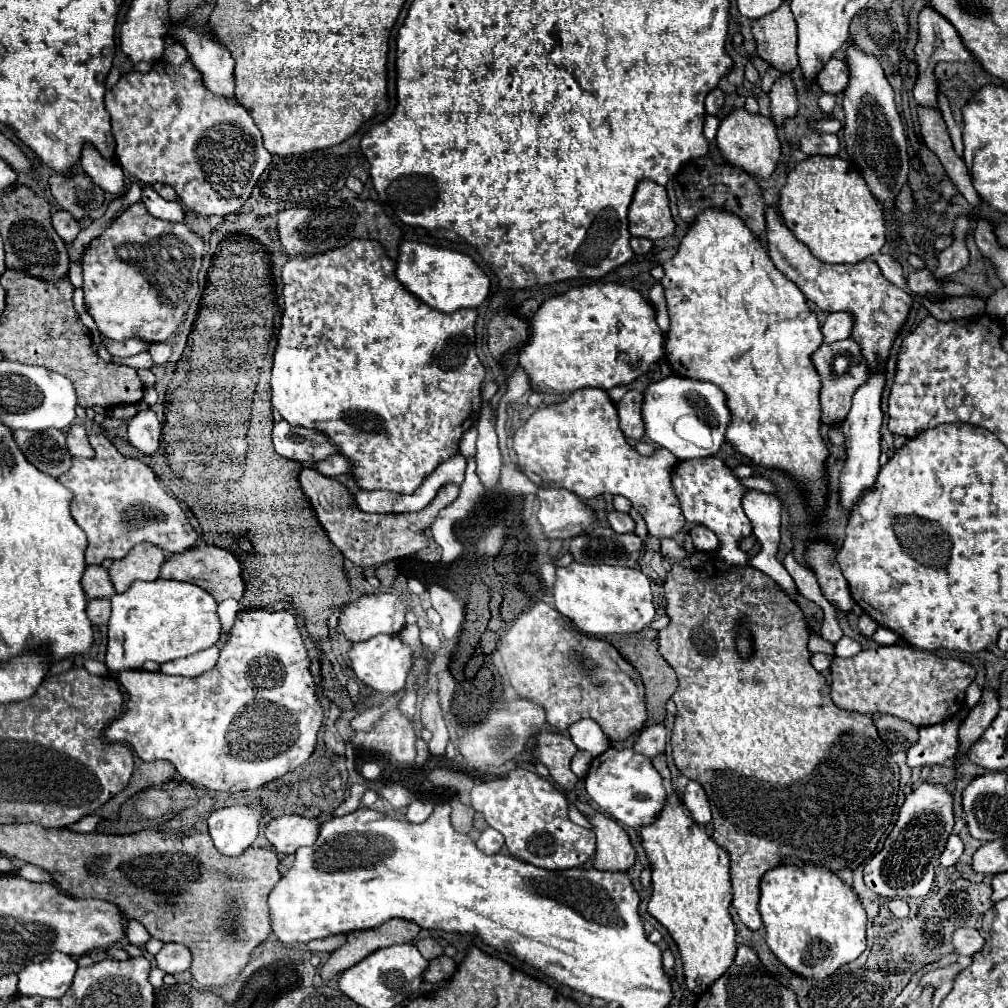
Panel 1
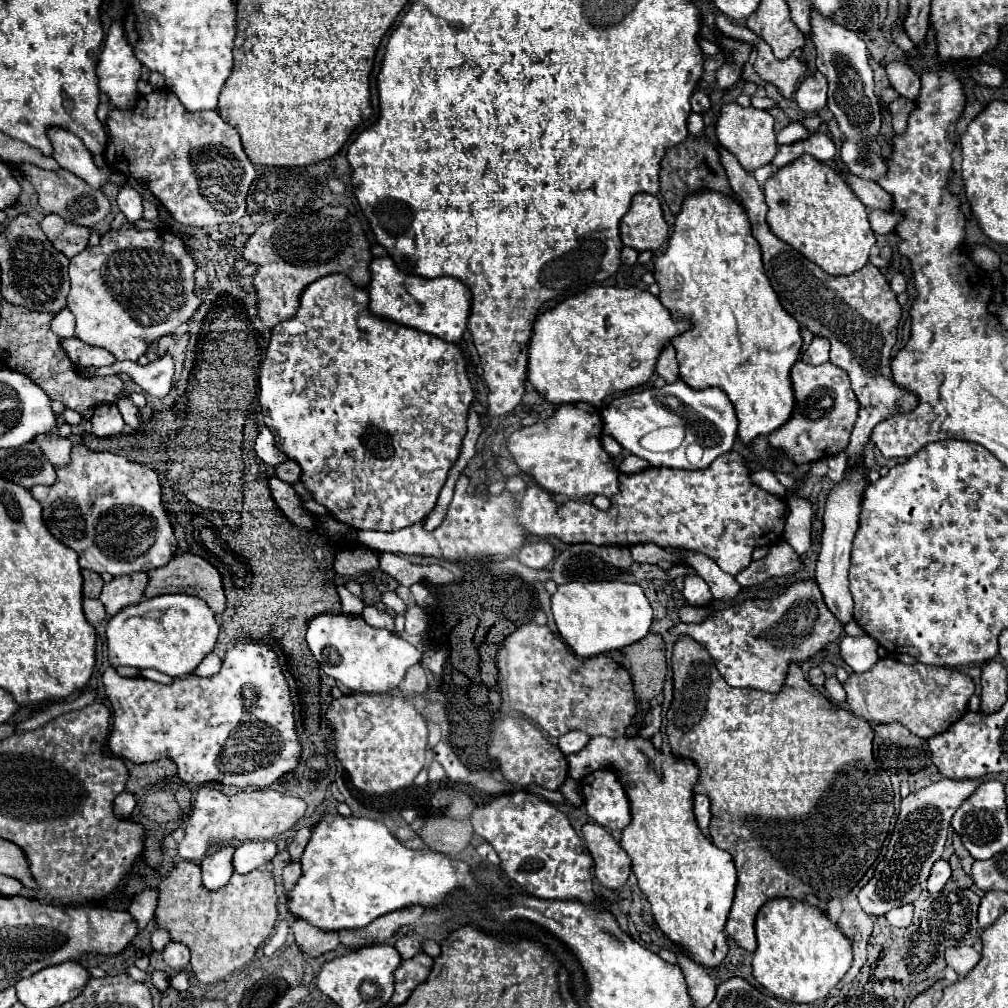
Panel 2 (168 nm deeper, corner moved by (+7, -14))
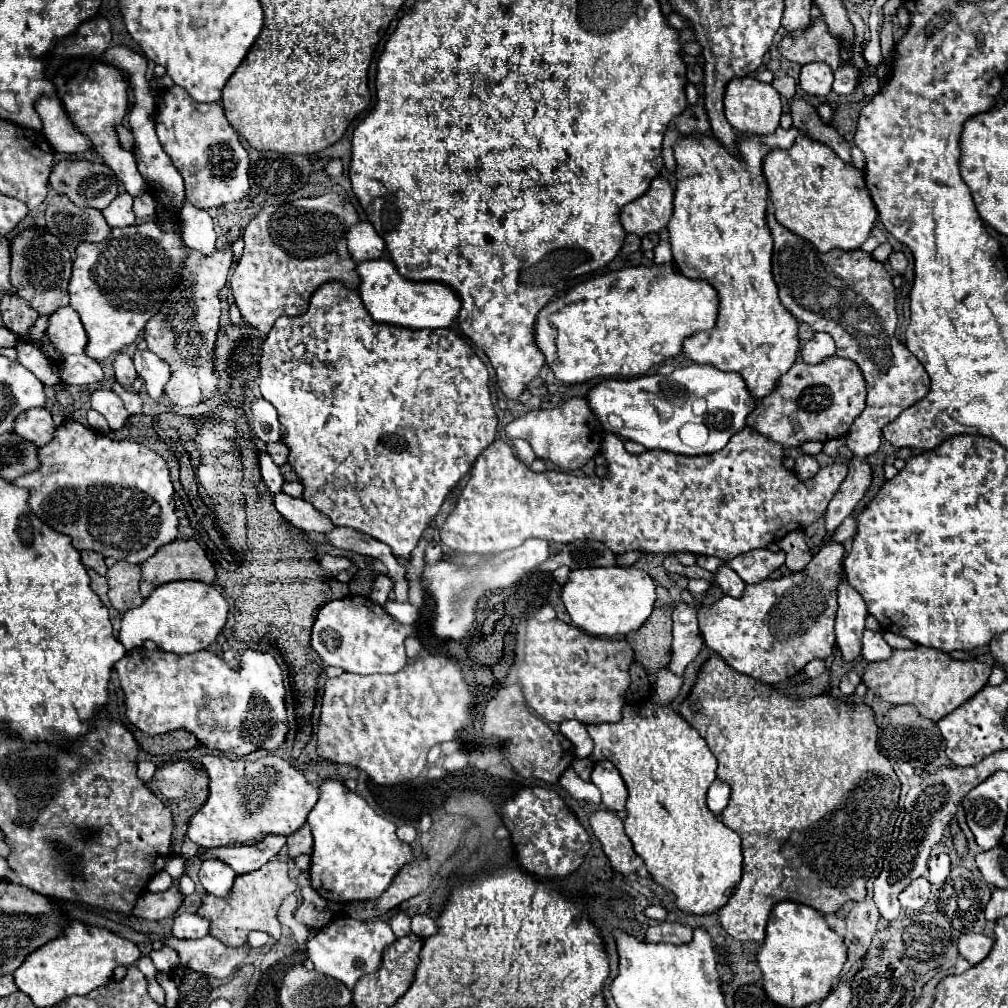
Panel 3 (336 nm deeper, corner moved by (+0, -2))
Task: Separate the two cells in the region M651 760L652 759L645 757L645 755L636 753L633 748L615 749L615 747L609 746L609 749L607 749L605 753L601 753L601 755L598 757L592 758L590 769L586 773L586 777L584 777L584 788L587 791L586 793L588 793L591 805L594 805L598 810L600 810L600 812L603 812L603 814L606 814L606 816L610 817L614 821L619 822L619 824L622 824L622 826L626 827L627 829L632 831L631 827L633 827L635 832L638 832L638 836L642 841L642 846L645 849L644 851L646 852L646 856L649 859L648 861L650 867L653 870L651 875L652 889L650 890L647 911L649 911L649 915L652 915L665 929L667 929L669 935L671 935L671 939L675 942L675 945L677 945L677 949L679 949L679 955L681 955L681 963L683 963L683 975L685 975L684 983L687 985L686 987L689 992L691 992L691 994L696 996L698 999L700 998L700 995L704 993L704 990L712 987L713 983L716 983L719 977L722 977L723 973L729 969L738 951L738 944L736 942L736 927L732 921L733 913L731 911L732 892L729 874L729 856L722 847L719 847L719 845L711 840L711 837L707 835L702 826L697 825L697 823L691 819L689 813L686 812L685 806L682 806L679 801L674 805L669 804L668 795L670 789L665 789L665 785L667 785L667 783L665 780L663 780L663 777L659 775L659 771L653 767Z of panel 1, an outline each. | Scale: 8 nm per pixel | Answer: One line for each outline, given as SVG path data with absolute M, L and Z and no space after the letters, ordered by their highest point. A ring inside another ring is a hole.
M611 746L605 753L592 758L584 777L584 788L591 805L631 831L631 827L639 832L641 827L651 825L663 811L670 792L670 789L665 789L667 783L651 760L633 748L615 749Z
M680 802L665 804L657 819L646 827L641 827L638 836L649 859L653 872L651 875L651 890L647 911L667 929L671 939L679 949L685 985L692 995L700 998L704 990L716 983L719 977L729 969L738 951L736 942L736 927L732 921L733 913L731 881L729 874L729 856L707 835L704 828L691 819L685 806Z

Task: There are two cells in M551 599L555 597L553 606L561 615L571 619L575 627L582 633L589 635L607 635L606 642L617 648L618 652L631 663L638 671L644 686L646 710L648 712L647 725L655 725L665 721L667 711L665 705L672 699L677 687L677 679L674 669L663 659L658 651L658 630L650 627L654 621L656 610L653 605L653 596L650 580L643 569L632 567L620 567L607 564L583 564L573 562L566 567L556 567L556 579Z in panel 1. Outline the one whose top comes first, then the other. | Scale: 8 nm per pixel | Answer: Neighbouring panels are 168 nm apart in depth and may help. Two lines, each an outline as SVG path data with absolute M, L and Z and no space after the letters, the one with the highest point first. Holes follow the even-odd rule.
M576 562L566 567L556 567L556 579L550 597L551 599L555 597L553 606L561 615L571 619L577 629L589 635L632 635L650 626L656 615L650 580L643 569L638 570L632 567Z
M647 626L642 631L632 635L612 635L605 638L606 642L617 648L618 652L631 663L638 671L644 686L646 710L648 712L647 725L655 725L665 721L667 711L665 705L672 699L677 687L677 679L674 669L663 659L658 651L658 630Z

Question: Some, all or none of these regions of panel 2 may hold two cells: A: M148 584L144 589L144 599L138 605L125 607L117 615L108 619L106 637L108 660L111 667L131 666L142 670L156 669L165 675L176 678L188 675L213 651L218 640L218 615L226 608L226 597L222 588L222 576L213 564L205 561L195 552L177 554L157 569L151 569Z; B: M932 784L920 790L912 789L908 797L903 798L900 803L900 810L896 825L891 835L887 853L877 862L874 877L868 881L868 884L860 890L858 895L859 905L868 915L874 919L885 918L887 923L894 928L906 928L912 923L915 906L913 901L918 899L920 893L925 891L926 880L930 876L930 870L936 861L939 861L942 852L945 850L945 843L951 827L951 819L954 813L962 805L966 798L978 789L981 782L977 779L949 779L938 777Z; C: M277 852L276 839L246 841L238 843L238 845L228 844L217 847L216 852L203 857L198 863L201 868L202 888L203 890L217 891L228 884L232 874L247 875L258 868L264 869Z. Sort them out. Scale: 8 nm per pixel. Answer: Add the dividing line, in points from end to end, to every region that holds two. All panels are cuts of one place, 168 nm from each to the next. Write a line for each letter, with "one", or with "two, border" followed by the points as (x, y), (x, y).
A: two, border (145, 598), (166, 593), (192, 594), (201, 598), (217, 615)
B: two, border (912, 903), (906, 902), (892, 908), (885, 917)
C: two, border (236, 845), (230, 856), (230, 865), (235, 873)

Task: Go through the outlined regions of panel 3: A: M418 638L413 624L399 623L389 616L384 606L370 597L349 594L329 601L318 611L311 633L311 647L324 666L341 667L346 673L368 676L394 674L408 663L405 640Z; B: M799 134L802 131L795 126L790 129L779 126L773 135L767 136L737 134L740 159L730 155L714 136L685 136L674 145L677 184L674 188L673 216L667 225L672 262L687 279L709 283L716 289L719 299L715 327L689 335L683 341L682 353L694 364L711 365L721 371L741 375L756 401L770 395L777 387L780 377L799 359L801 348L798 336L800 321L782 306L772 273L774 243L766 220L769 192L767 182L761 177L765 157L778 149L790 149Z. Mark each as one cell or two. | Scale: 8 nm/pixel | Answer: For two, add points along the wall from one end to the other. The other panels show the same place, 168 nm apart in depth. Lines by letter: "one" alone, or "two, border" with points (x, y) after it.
A: one
B: one

